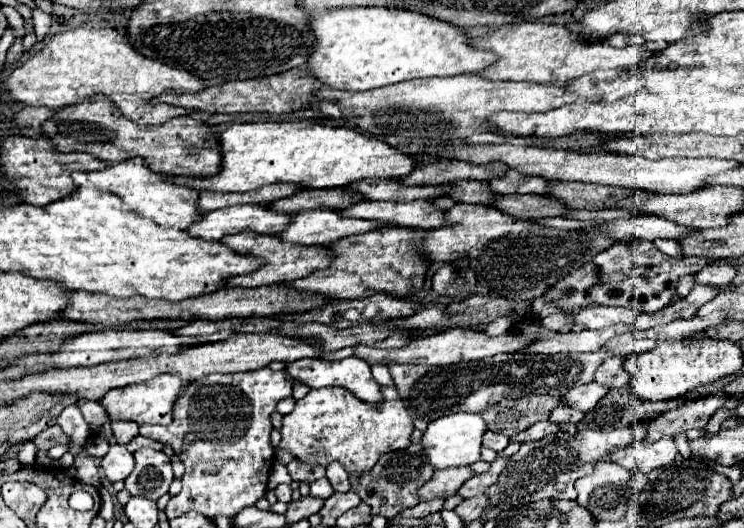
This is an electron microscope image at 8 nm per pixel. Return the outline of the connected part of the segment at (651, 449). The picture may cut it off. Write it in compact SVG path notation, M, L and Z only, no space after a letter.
M665 437L647 447L621 447L611 453L611 461L623 465L629 471L649 473L657 467L673 463L677 455L679 451L675 447L675 441L671 437Z

